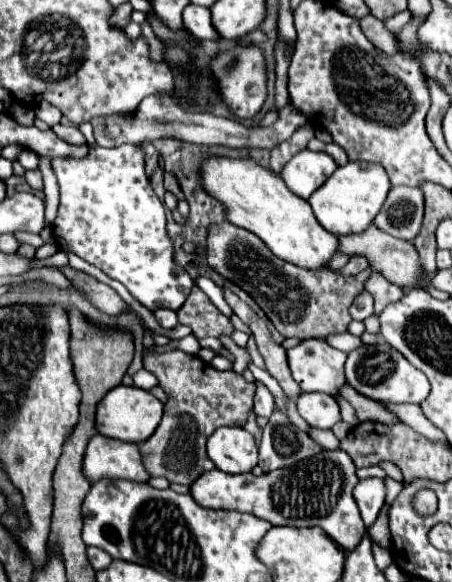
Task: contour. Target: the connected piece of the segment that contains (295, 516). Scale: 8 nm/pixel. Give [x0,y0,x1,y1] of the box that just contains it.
[191,450,367,554]

